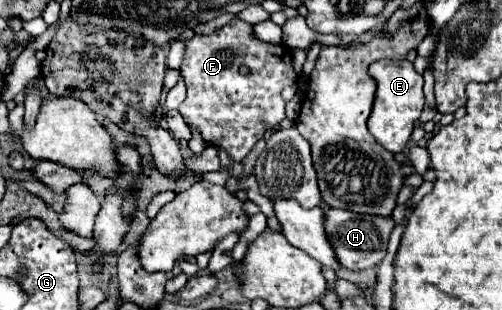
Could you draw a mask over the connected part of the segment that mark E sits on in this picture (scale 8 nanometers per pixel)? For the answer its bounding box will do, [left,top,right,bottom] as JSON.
[369,58,425,152]

